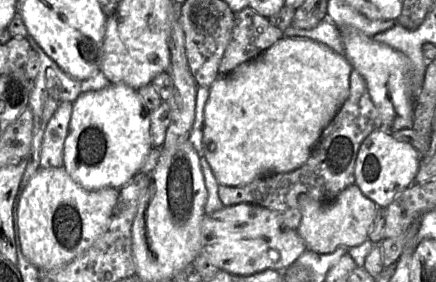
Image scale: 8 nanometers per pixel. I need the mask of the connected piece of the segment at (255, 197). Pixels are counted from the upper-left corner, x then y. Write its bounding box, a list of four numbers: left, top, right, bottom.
[218,67,380,230]

